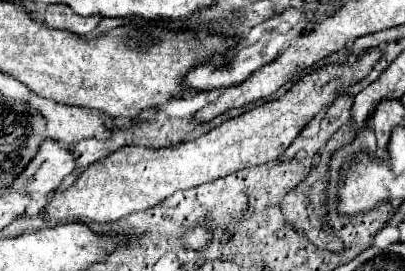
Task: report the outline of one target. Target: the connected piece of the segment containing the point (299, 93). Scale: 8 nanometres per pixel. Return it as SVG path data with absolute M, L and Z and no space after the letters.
M381 50L367 52L355 64L327 66L309 72L293 88L267 104L261 104L237 118L225 120L221 126L199 136L197 140L183 142L179 146L151 150L151 148L131 148L131 152L119 152L103 164L87 168L67 190L57 192L47 204L47 218L57 222L113 222L133 212L141 212L161 204L177 190L195 188L205 182L213 182L235 170L257 166L275 160L287 146L299 136L299 132L315 118L315 114L335 100L337 88L349 88L365 78L375 62L381 58Z

